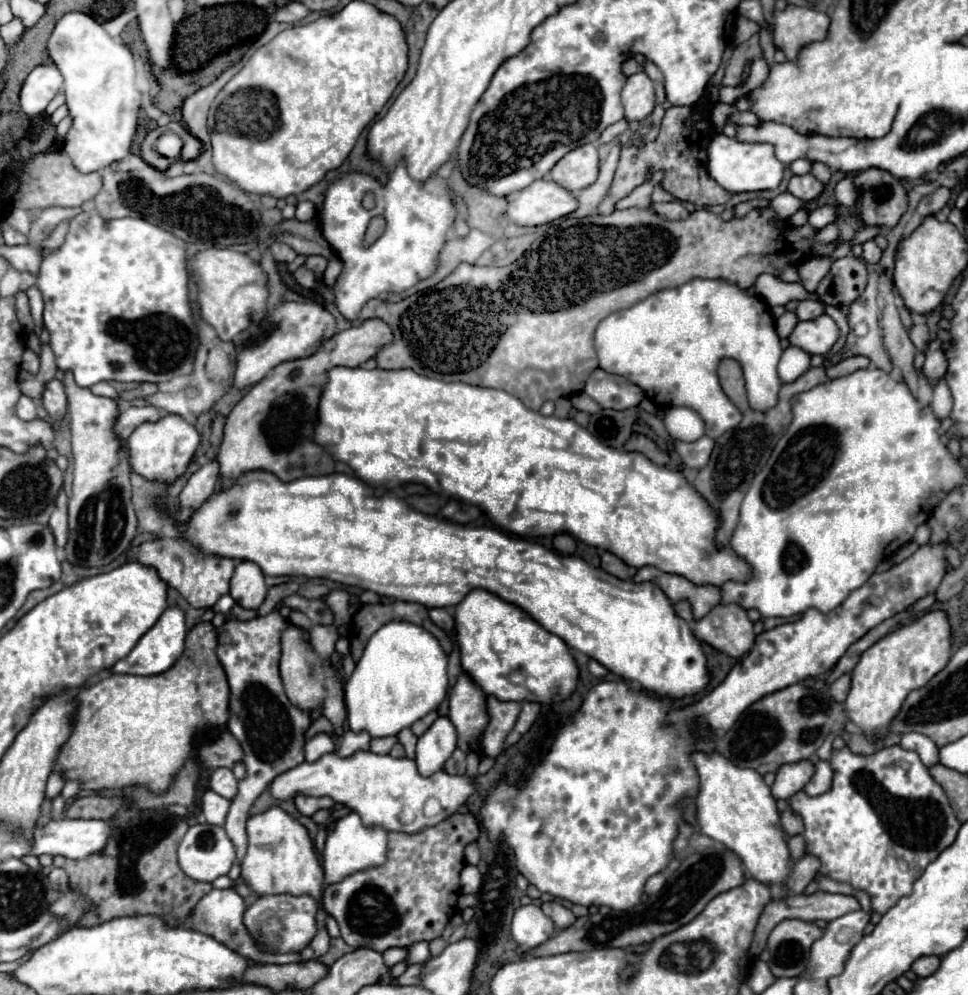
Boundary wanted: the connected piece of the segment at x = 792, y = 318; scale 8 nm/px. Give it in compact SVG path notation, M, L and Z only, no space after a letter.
M786 312L786 314L782 314L782 316L776 320L776 332L778 332L778 336L780 336L780 338L788 338L796 324L798 324L796 312Z

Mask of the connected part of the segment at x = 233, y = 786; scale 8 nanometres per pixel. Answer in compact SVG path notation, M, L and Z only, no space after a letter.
M216 768L210 776L210 790L232 800L238 794L238 780L234 778L230 768Z

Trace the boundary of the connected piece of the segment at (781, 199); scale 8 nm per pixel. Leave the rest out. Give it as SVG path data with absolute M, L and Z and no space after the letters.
M788 192L776 196L772 202L770 202L770 208L774 208L774 212L778 212L782 218L790 218L800 206L804 206L802 200L790 196Z

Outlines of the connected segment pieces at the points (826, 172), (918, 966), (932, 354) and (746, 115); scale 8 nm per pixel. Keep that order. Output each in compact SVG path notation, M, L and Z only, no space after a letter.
M814 162L814 166L812 166L811 173L818 178L824 185L827 185L830 177L831 177L831 171L826 166L826 164L822 162Z
M922 956L922 958L918 958L918 960L912 964L912 970L914 970L920 978L932 976L938 968L940 968L940 958L938 958L938 956Z
M932 340L928 344L928 350L926 350L926 362L924 362L922 372L928 376L930 384L934 386L946 374L946 368L948 368L948 360L946 360L946 354L942 350L942 342Z
M740 112L740 114L732 114L728 120L730 120L730 122L748 124L748 126L760 126L760 124L762 124L762 120L760 120L754 112Z

